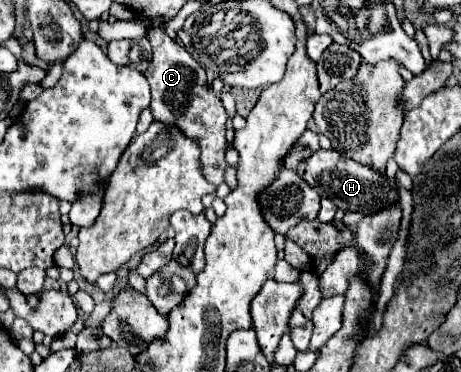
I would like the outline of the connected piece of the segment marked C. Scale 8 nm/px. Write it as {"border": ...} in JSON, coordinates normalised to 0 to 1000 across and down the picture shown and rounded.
{"border":[[[321,54],[317,97],[330,124],[330,167],[312,204],[325,220],[330,242],[330,280],[334,280],[334,323],[364,328],[386,339],[403,366],[430,376],[434,387],[434,435],[438,468],[460,495],[477,500],[486,489],[490,457],[490,296],[482,269],[451,237],[443,183],[403,140],[395,118],[382,118],[356,81],[356,54]]]}

